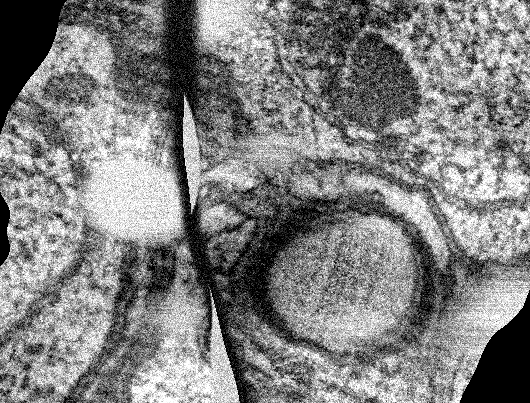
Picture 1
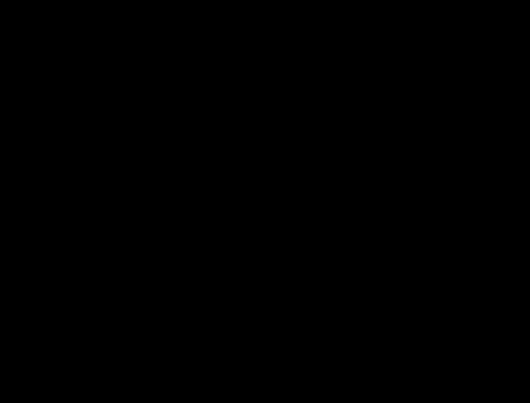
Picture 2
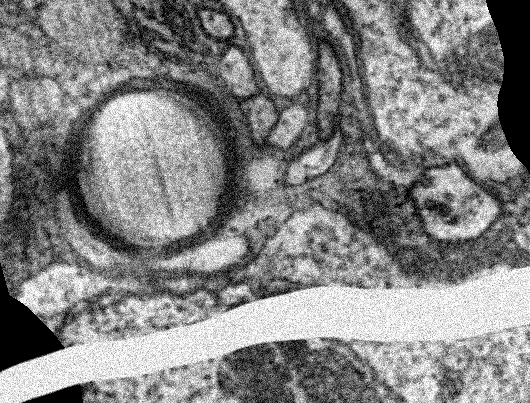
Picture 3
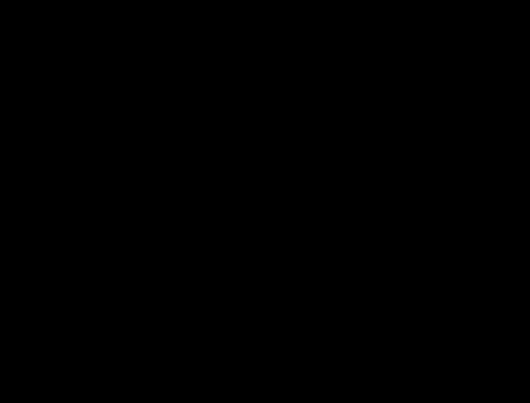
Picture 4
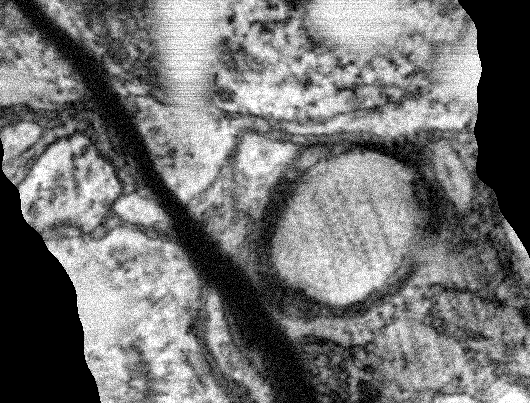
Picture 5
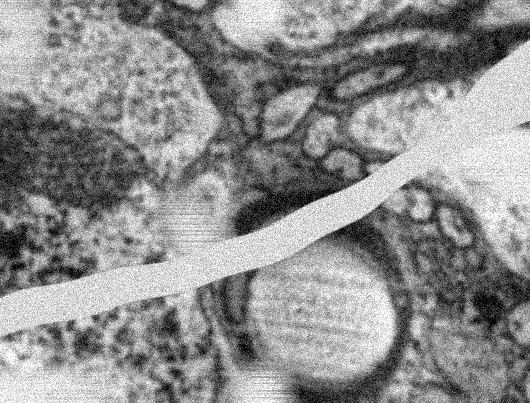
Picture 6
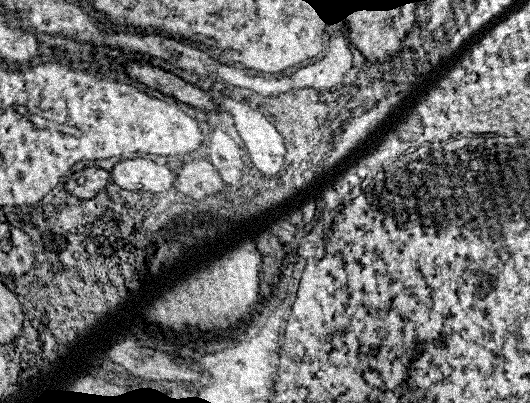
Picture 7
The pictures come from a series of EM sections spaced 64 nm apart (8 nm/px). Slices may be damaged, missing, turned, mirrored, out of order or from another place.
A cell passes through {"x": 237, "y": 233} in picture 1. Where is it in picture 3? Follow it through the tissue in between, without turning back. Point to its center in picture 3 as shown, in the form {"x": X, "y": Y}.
{"x": 261, "y": 115}

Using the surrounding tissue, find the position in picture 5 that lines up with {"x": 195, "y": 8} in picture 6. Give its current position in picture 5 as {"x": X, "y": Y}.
{"x": 110, "y": 185}

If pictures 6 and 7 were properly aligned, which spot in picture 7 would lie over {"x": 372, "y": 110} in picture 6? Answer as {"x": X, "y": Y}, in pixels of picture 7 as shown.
{"x": 179, "y": 121}

